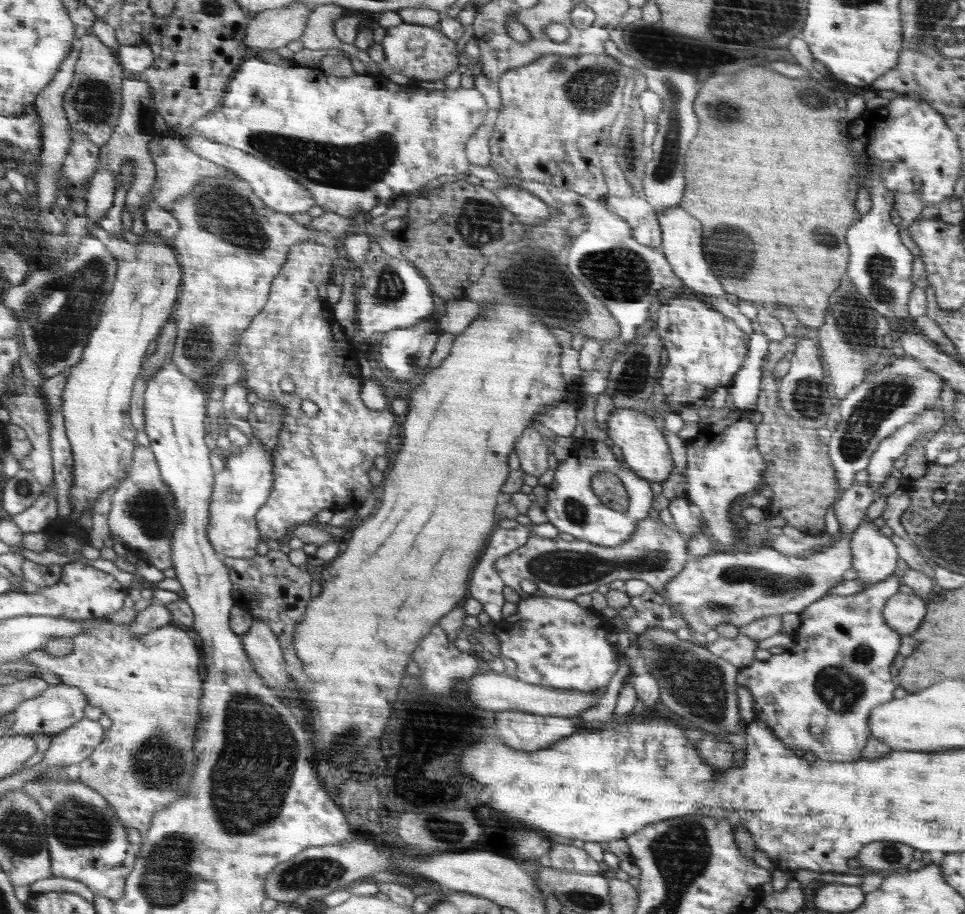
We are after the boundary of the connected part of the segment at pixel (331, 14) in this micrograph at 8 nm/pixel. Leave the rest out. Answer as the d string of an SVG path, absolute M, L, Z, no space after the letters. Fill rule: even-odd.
M336 3L318 5L306 20L305 32L302 32L301 40L308 50L339 49L340 52L348 52L366 66L367 74L382 74L381 64L370 60L366 50L346 44L334 35L334 22L346 16L350 9L346 9Z

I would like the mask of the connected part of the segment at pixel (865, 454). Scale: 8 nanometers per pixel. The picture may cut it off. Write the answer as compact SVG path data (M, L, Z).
M890 355L890 364L881 366L872 375L876 388L868 396L856 396L850 392L838 404L840 424L833 430L829 440L829 456L836 470L838 486L846 490L855 481L854 476L868 467L870 456L875 452L878 443L894 433L896 429L910 423L926 407L932 407L942 386L942 376L922 367L910 356Z

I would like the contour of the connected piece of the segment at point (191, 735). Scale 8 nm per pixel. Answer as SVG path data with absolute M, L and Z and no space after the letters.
M173 622L150 631L140 639L134 637L130 623L94 625L74 638L76 649L66 656L52 656L43 649L30 652L22 661L60 676L60 682L82 688L94 706L103 708L113 721L104 742L90 759L78 765L79 778L110 801L127 828L138 829L142 837L149 834L158 812L183 798L190 789L196 766L196 734L202 722L202 696L205 678L200 674L202 657L190 632Z

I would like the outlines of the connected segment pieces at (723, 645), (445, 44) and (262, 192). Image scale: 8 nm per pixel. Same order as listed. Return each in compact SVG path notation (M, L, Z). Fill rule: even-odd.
M738 633L734 638L718 637L712 643L706 644L710 652L736 665L739 669L748 667L754 661L754 652L758 648L758 639Z
M400 23L385 30L382 40L386 64L393 72L404 74L412 81L443 80L458 68L456 42L446 36L440 27Z
M187 133L184 139L186 139L186 145L188 145L192 151L200 153L202 157L210 159L210 161L214 163L232 169L239 178L246 180L253 189L253 192L257 193L257 195L265 201L265 204L269 205L270 208L273 208L276 212L286 213L287 215L296 212L306 213L316 204L312 194L306 190L305 186L298 184L298 181L290 178L290 175L284 170L276 169L267 162L264 162L264 160L260 160L260 158L256 158L232 146L214 142L212 138L206 138L206 136L200 136L200 134Z

